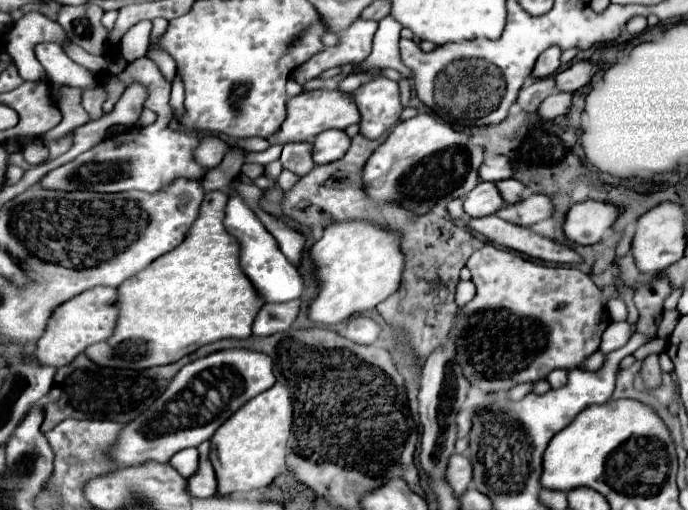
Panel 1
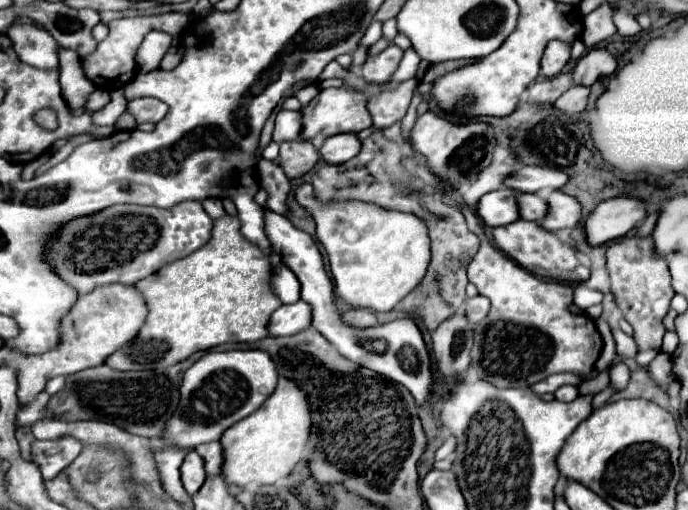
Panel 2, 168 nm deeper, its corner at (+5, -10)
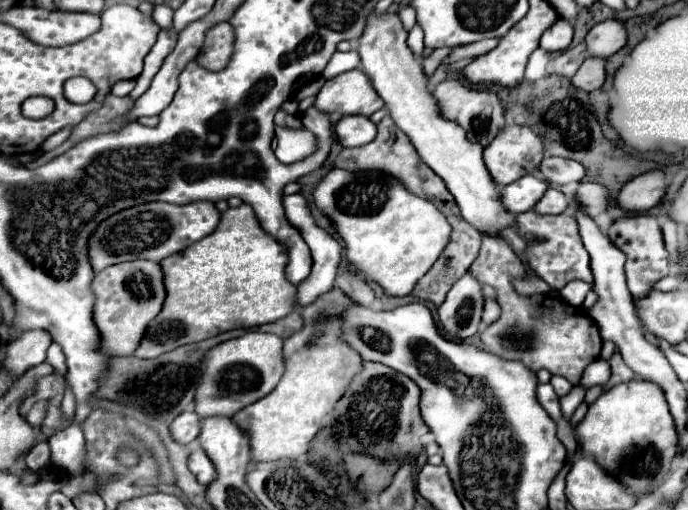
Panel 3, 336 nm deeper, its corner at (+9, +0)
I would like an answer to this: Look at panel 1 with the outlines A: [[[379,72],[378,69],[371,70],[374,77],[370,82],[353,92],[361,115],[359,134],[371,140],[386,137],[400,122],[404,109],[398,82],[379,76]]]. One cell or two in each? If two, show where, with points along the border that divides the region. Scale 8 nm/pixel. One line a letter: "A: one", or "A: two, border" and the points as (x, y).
A: one

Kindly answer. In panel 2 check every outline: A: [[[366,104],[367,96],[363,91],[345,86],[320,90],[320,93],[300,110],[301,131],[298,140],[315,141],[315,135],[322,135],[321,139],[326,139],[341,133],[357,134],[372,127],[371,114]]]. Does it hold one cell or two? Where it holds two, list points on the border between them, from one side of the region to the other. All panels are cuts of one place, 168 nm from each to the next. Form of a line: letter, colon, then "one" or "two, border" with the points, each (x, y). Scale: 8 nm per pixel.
A: one

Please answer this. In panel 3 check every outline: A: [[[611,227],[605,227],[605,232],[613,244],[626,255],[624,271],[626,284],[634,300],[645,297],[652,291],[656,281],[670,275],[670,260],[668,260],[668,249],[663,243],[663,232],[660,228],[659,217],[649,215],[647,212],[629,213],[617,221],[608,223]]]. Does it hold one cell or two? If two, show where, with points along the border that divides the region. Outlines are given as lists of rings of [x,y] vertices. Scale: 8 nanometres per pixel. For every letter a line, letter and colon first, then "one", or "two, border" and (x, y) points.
A: one

